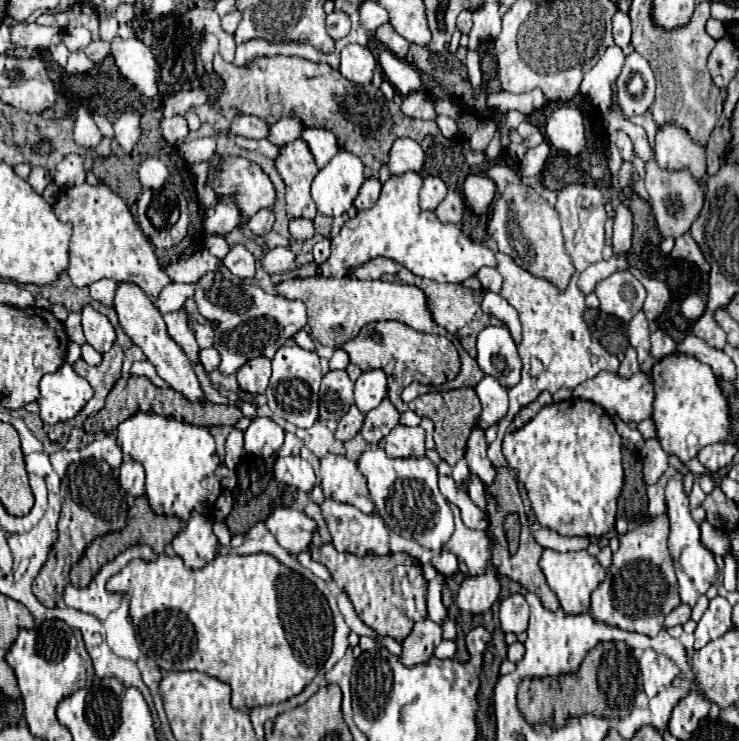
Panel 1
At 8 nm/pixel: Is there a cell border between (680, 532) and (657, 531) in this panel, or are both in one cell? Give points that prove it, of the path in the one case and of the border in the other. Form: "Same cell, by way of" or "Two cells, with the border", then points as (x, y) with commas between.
Two cells, with the border (666, 512), (670, 521), (668, 548), (671, 557), (674, 561), (674, 570), (676, 573), (677, 581), (679, 583), (679, 595), (682, 602)

